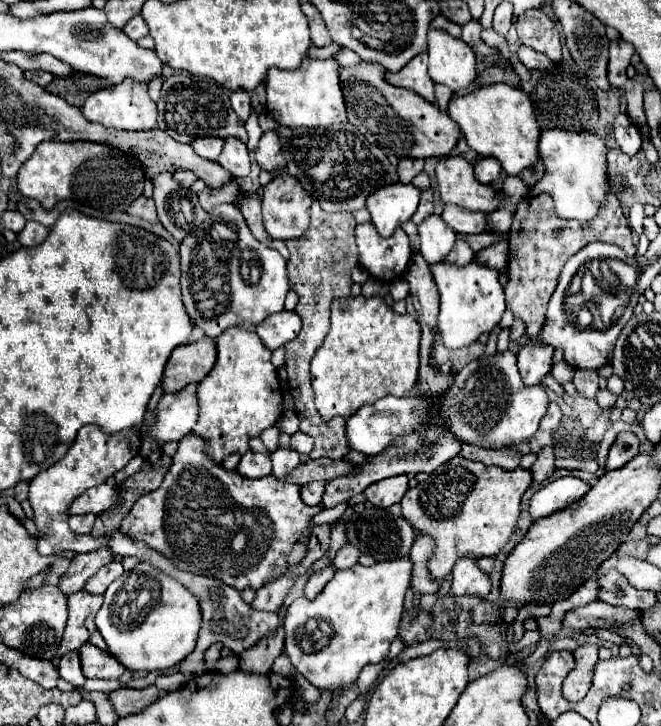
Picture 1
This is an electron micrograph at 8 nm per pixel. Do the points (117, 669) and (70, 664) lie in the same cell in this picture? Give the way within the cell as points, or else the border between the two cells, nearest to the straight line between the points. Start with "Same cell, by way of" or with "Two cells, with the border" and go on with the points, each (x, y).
Two cells, with the border (78, 651), (81, 659), (83, 674), (86, 676), (86, 679)

